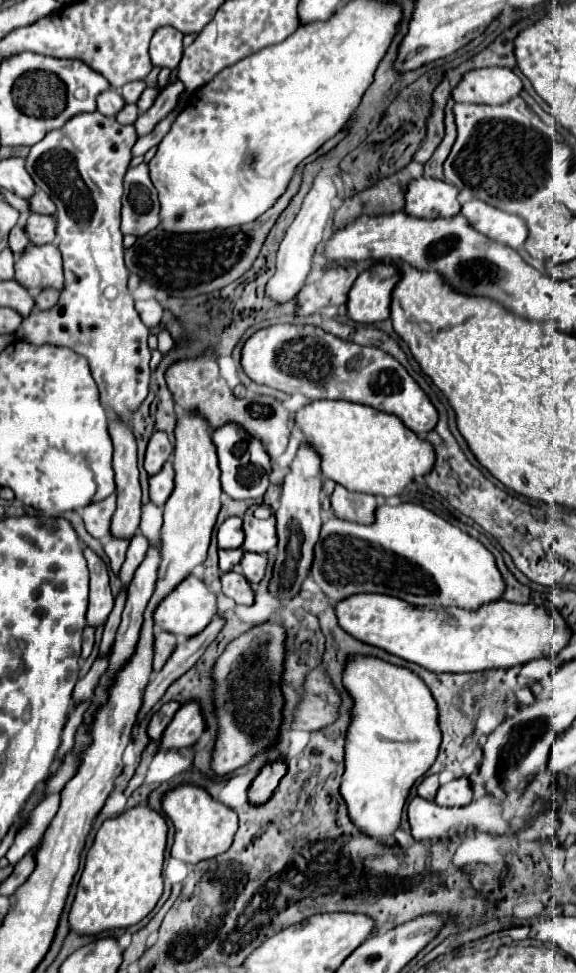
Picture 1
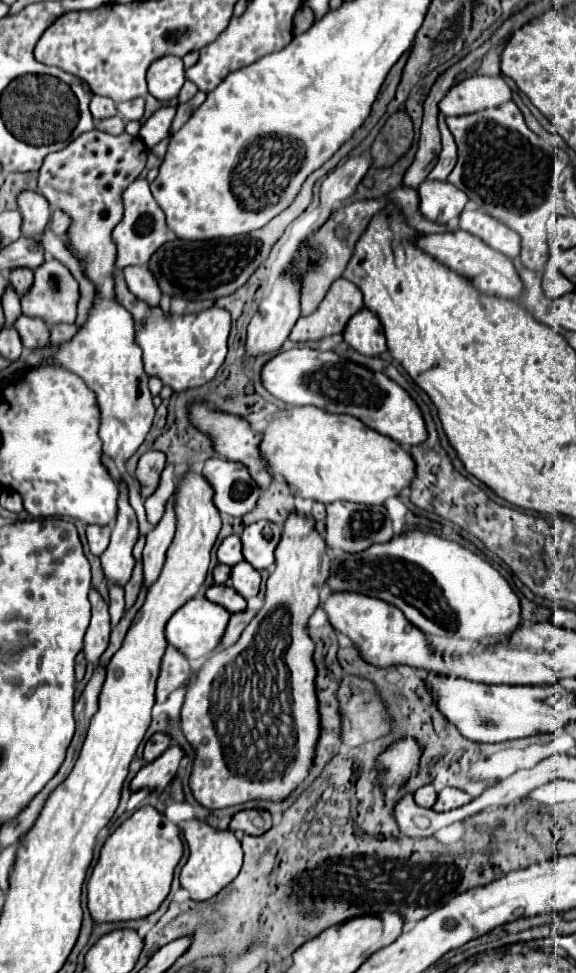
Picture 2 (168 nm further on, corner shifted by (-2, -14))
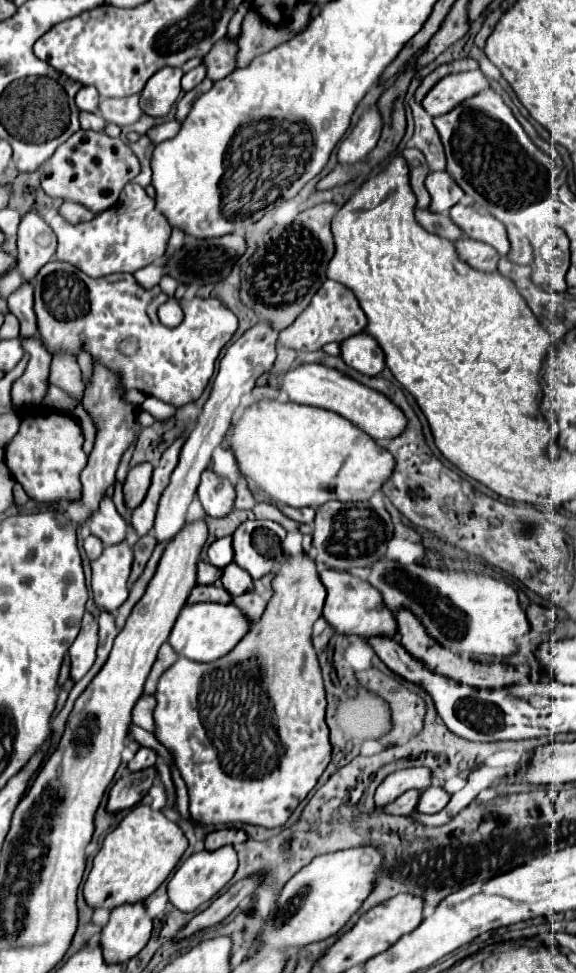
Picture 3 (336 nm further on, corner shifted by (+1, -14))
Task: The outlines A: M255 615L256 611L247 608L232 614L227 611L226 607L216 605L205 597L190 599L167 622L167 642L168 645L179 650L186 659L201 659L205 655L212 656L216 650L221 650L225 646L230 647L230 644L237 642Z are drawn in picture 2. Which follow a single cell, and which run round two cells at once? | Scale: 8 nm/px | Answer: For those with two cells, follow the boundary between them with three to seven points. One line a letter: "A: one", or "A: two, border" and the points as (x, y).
A: two, border (232, 614), (229, 617), (225, 632), (217, 647), (218, 649)

